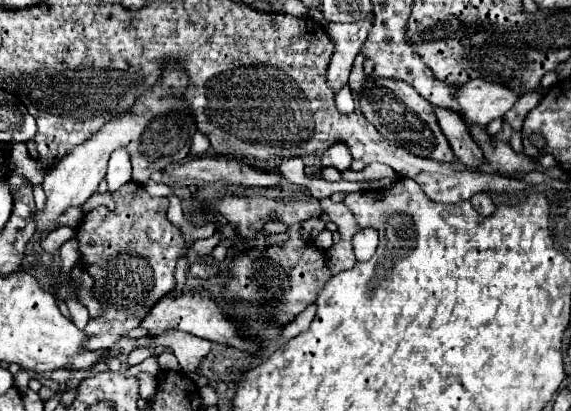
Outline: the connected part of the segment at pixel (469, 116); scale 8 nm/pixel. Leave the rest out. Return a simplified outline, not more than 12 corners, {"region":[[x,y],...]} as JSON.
{"region":[[489,81],[459,87],[461,115],[475,125],[503,117],[521,93]]}

